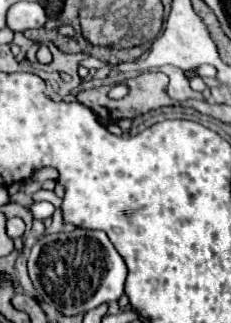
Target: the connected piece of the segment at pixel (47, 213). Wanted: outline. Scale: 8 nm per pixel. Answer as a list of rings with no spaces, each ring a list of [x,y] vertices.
[[[47,201],[33,203],[33,205],[29,207],[29,213],[31,213],[35,219],[47,219],[47,217],[51,217],[51,213],[53,213],[53,205],[47,203]]]

